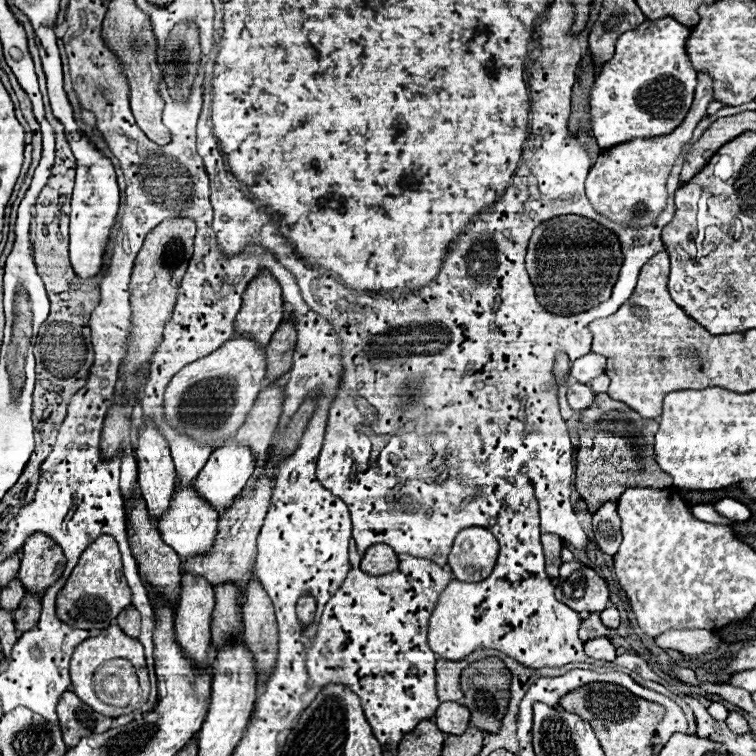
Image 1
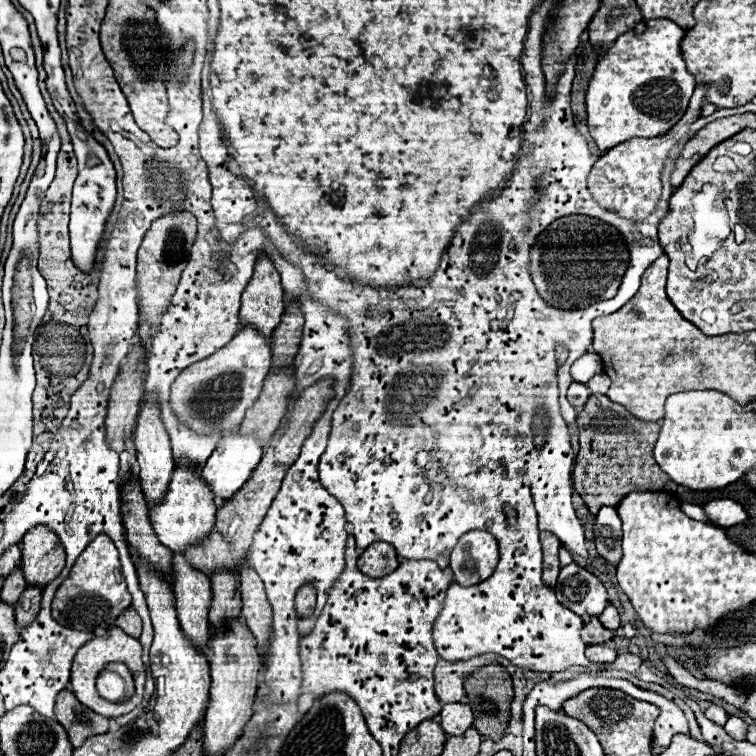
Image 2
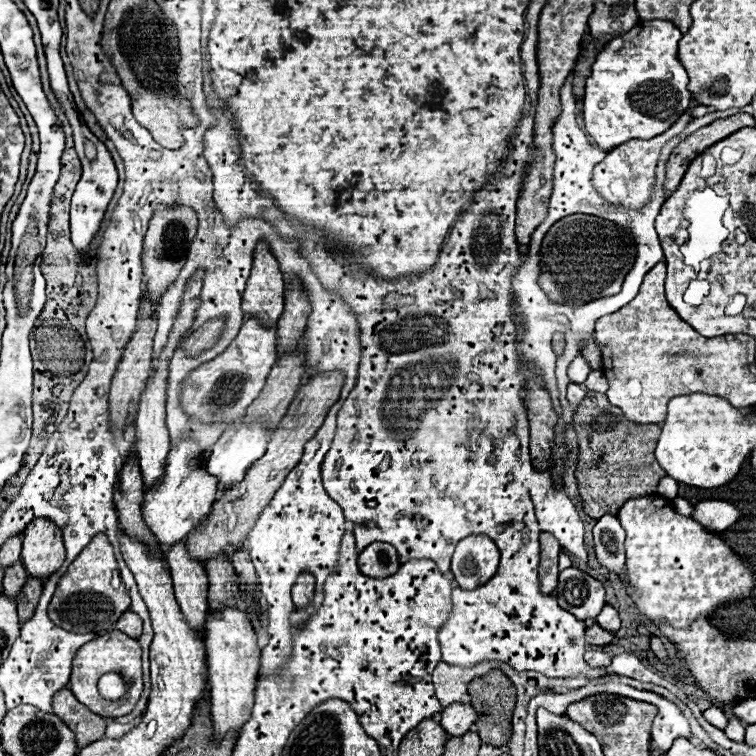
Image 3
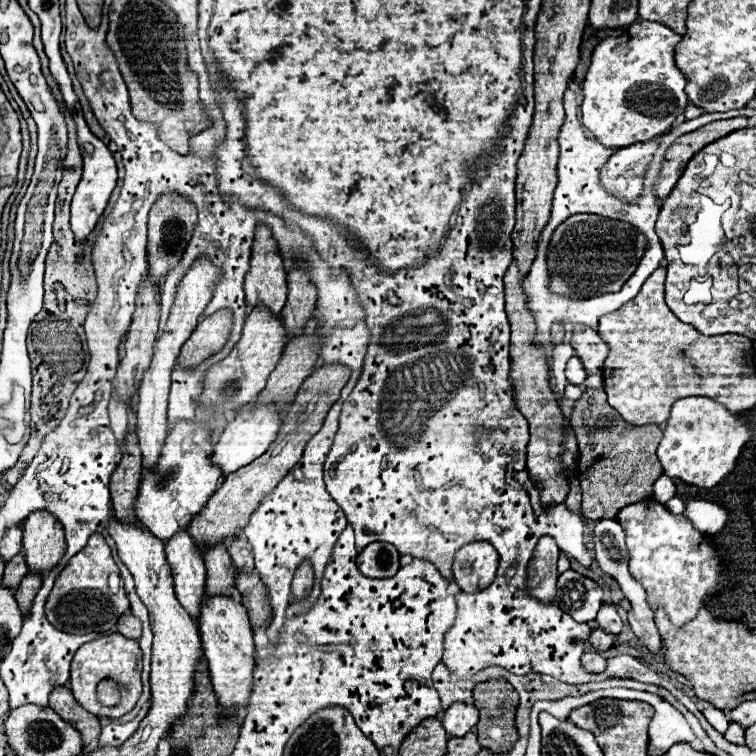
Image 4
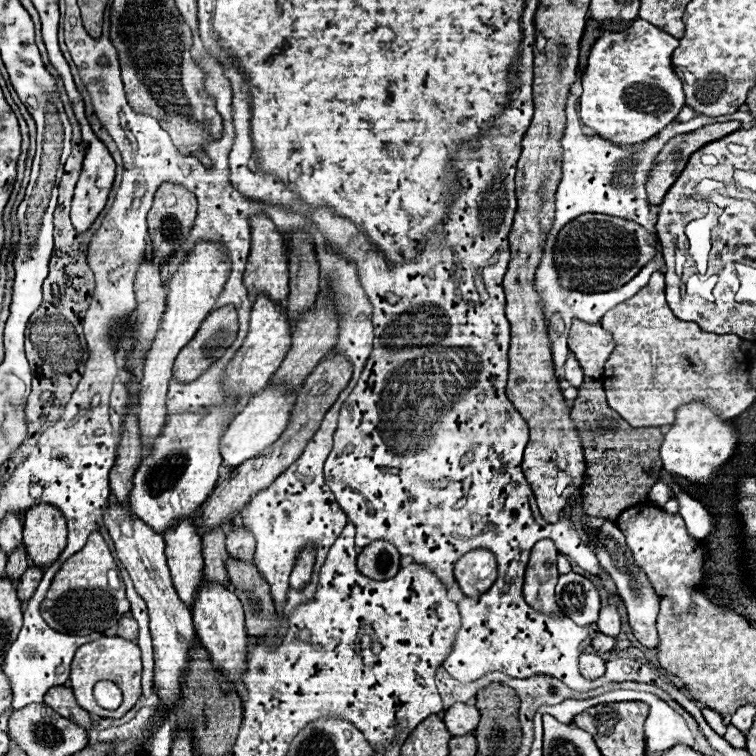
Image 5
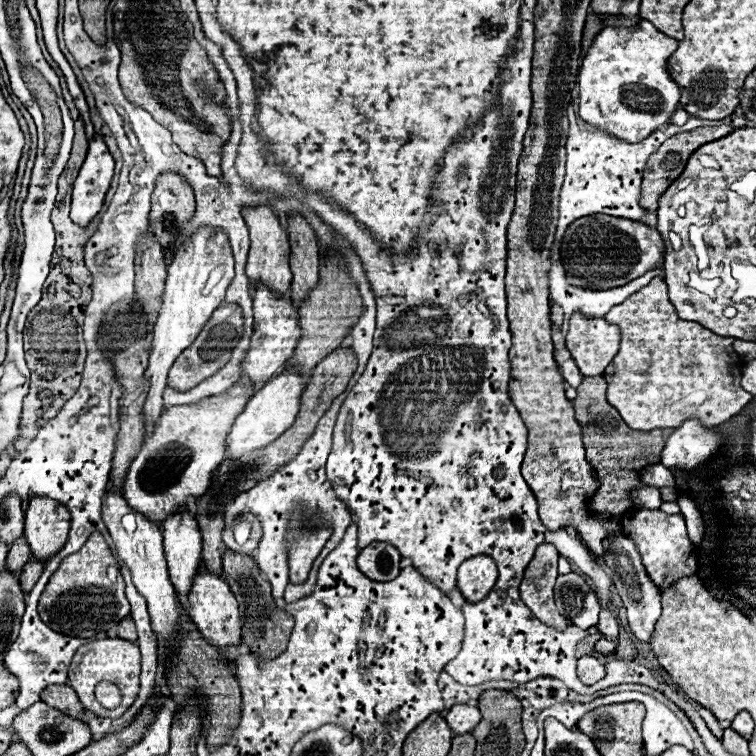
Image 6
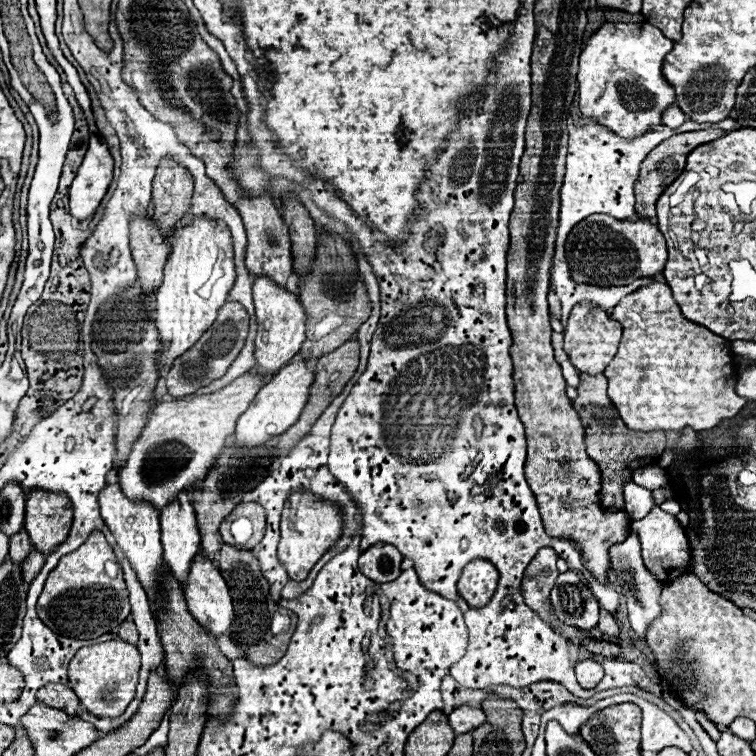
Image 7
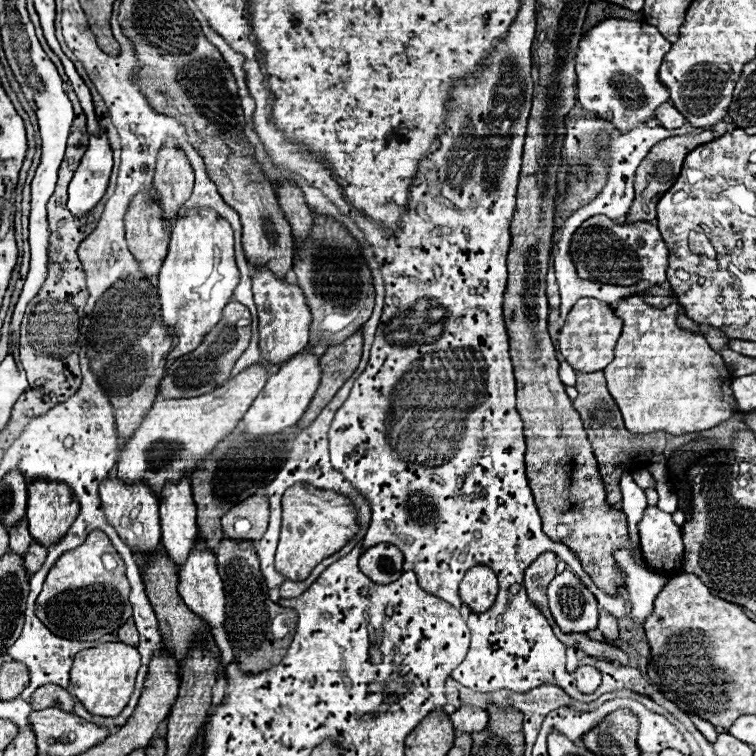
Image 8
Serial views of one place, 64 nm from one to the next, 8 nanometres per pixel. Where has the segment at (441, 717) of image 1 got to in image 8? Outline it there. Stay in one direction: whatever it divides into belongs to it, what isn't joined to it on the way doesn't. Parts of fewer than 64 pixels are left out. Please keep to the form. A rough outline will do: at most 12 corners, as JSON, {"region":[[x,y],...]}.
{"region":[[460,706],[450,714],[456,732],[480,732],[488,724],[488,712]]}

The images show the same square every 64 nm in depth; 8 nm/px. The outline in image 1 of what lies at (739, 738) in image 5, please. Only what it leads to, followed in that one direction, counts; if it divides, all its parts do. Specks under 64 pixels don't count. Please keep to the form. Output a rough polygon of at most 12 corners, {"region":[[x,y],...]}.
{"region":[[730,712],[726,722],[736,734],[750,730],[738,712]]}

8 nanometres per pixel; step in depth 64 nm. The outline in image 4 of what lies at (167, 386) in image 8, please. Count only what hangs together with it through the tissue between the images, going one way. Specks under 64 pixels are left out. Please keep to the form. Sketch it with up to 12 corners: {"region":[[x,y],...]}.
{"region":[[232,314],[204,318],[184,342],[178,362],[200,364],[224,346]]}

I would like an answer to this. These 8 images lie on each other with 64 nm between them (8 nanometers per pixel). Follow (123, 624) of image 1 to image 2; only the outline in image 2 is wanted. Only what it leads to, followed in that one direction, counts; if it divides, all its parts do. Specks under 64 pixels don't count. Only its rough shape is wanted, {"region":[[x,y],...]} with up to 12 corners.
{"region":[[128,608],[114,626],[132,638],[140,638],[142,622],[136,610]]}

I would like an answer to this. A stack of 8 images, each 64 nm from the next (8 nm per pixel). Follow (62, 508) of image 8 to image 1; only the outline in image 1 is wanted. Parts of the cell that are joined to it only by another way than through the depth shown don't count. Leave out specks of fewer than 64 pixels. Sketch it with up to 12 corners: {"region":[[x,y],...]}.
{"region":[[44,534],[22,548],[18,580],[42,596],[64,572],[62,550]]}

